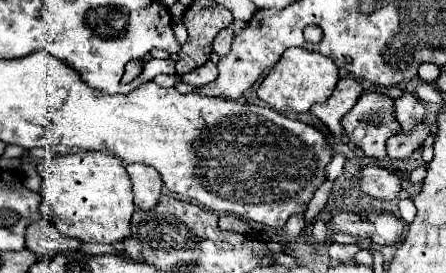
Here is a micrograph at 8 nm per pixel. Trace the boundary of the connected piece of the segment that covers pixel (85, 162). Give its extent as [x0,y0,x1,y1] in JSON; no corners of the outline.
[36,151,134,245]

